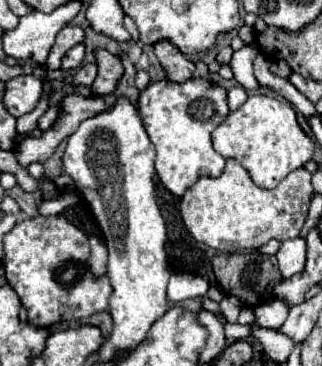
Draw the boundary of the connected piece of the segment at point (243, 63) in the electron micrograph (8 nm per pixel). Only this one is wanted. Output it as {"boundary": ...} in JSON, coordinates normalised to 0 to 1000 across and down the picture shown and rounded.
{"boundary":[[[730,142],[724,158],[717,158],[717,191],[730,202],[730,219],[767,240],[767,246],[792,246],[792,240],[811,240],[811,230],[798,224],[798,213],[786,208],[786,164],[792,164],[798,142],[767,142],[767,148],[748,148],[748,142]]]}

